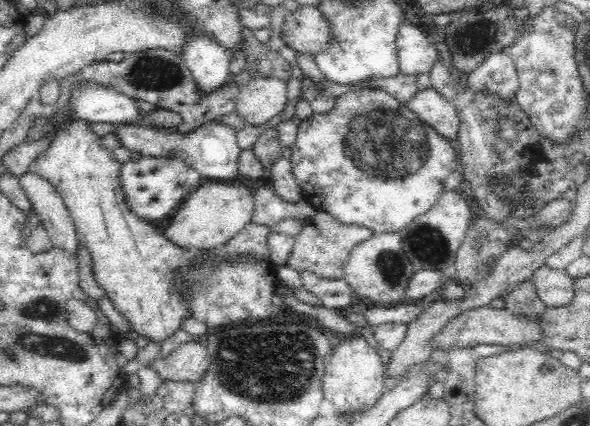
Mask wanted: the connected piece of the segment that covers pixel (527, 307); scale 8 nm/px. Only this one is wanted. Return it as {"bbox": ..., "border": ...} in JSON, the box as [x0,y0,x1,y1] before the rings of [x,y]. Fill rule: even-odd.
{"bbox":[503,279,548,318],"border":[[[527,279],[512,286],[503,295],[505,307],[512,312],[519,312],[533,318],[541,318],[546,308],[548,308],[537,295],[534,282]]]}

